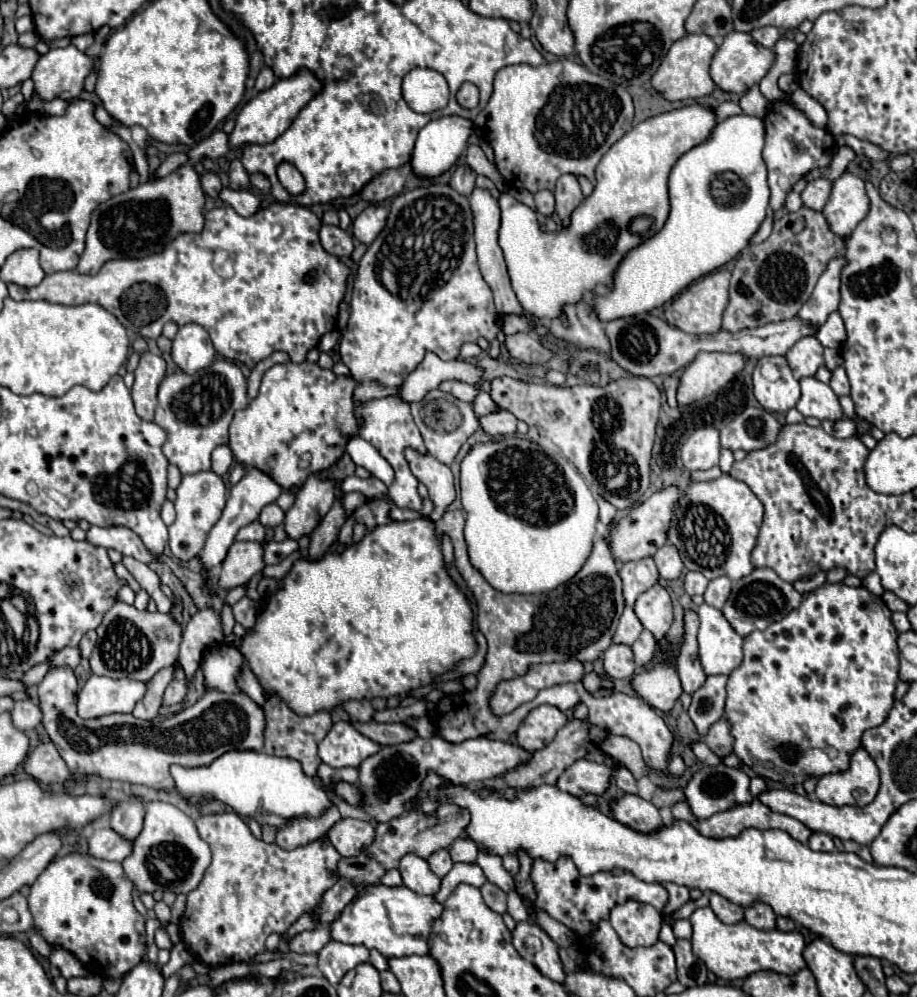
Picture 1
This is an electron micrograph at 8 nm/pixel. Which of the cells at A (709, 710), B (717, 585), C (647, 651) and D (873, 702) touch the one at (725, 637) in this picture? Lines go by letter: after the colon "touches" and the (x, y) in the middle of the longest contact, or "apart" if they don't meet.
A: touches (717, 674)
B: touches (712, 606)
C: apart
D: touches (742, 658)

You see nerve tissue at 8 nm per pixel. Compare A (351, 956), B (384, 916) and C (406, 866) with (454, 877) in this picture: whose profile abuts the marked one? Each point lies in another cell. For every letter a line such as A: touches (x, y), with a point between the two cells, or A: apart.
A: apart
B: touches (436, 900)
C: touches (439, 889)

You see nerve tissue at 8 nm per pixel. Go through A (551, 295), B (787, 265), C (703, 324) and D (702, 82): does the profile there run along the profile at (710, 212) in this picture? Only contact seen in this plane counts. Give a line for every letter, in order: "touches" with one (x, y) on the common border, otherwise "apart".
A: touches (669, 204)
B: touches (738, 254)
C: touches (692, 282)
D: apart

